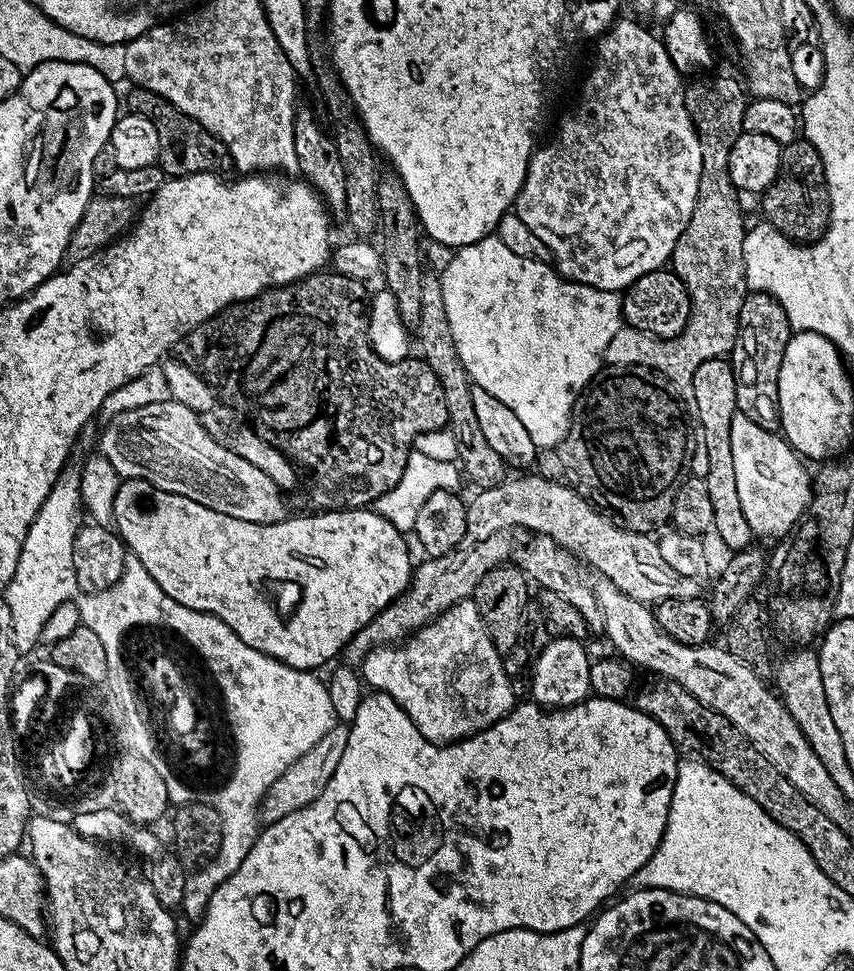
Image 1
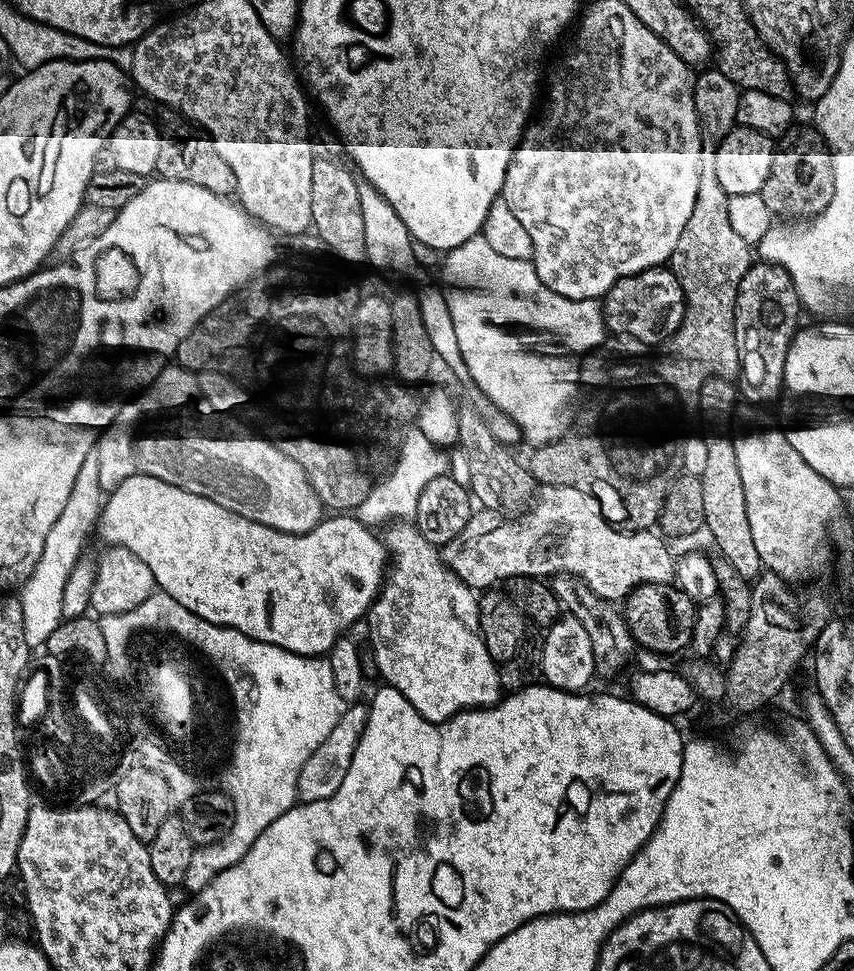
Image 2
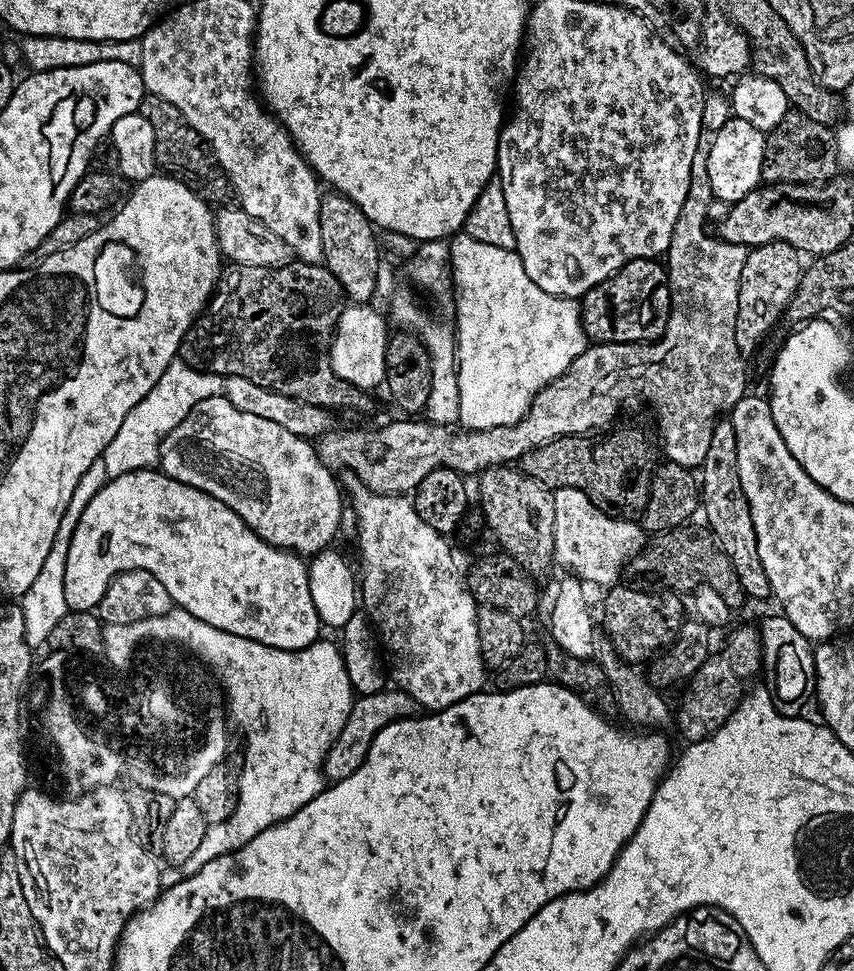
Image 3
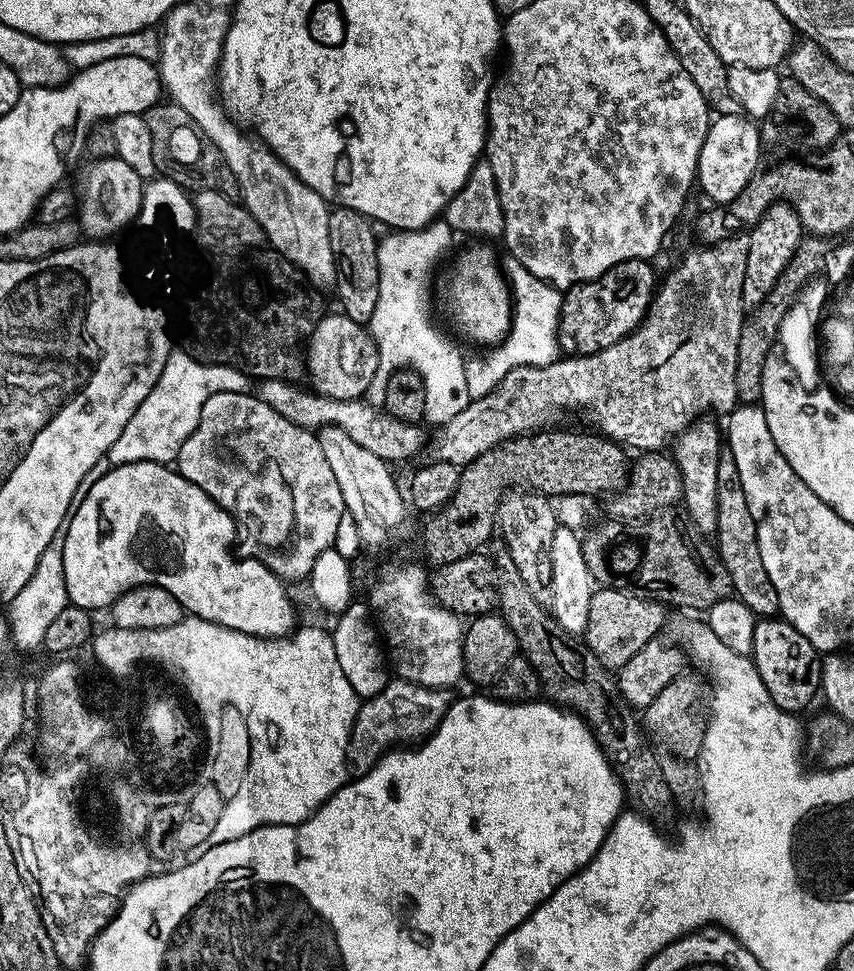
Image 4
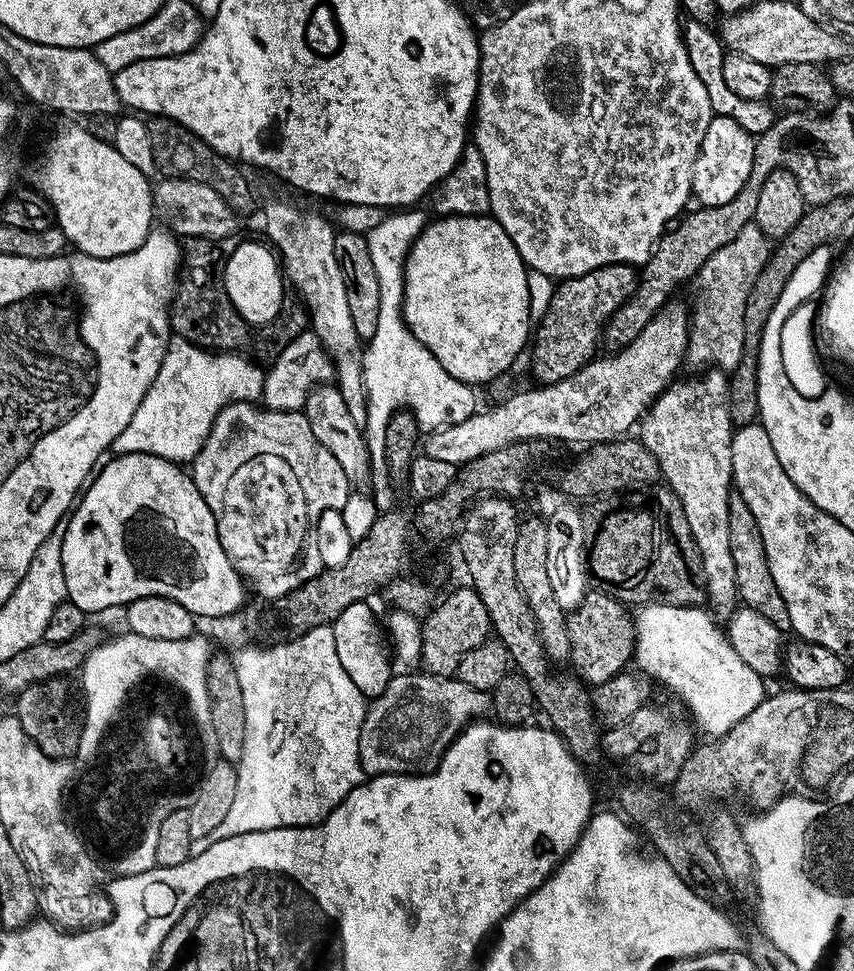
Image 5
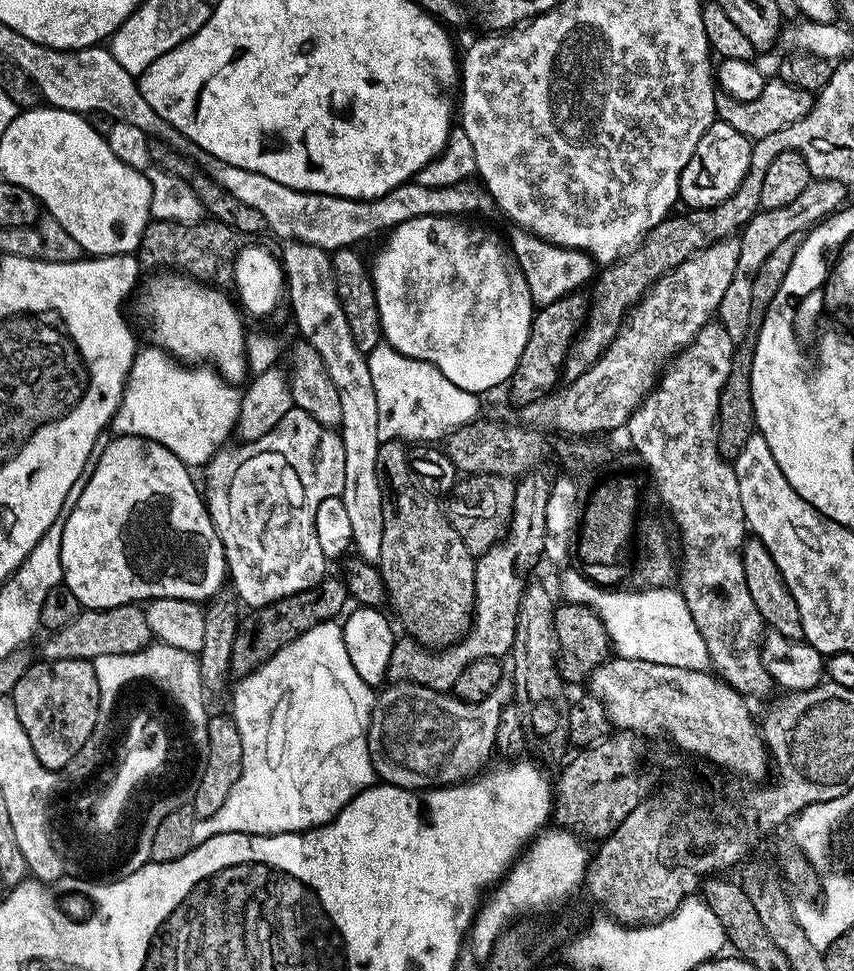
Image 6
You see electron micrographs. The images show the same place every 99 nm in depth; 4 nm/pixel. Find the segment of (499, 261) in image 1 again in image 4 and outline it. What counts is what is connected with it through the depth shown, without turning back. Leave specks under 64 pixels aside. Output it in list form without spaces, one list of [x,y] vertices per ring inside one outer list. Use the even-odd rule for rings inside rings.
[[[505,259],[502,267],[508,287],[512,290],[512,325],[508,335],[499,344],[487,349],[488,356],[469,359],[465,363],[466,386],[472,398],[481,398],[493,392],[502,378],[506,378],[506,374],[518,366],[525,364],[541,368],[552,364],[561,355],[560,343],[556,337],[556,327],[560,321],[561,289],[543,284],[514,259]]]

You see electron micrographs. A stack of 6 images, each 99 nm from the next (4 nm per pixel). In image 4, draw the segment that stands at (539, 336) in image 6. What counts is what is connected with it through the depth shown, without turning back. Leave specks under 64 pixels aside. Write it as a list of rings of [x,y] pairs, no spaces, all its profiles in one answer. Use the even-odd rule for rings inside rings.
[[[648,260],[618,262],[606,274],[567,289],[560,301],[560,321],[556,327],[561,353],[598,354],[606,346],[614,346],[614,342],[629,336],[644,321],[656,295],[658,276],[656,280],[656,272],[650,265]]]

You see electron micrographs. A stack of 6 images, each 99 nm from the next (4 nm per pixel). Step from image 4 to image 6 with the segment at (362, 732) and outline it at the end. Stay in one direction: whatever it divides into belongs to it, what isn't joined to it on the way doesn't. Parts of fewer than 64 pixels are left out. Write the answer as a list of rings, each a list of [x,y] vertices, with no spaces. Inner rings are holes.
[[[392,682],[384,690],[384,693],[381,691],[376,697],[368,727],[370,762],[383,783],[413,790],[447,788],[449,784],[462,784],[472,779],[483,772],[493,759],[491,756],[496,752],[500,719],[506,705],[511,701],[508,699],[512,696],[512,688],[508,682],[502,682],[487,698],[477,704],[467,704],[452,692],[435,692],[417,684]]]

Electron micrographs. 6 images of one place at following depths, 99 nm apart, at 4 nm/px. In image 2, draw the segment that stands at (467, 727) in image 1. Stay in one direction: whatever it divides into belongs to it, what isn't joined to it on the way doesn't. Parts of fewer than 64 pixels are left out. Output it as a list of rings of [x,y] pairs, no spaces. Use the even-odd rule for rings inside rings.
[[[392,522],[383,529],[384,547],[388,549],[390,567],[371,608],[366,613],[368,636],[372,639],[372,656],[387,687],[398,690],[422,718],[440,724],[468,708],[488,708],[501,699],[497,661],[490,658],[480,633],[480,601],[473,589],[460,581],[444,564],[437,545],[420,536],[415,523]]]

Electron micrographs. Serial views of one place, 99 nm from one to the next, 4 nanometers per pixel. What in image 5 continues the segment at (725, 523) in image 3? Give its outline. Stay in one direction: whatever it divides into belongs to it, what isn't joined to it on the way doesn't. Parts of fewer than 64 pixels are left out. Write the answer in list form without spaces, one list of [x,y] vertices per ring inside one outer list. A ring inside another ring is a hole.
[[[734,494],[730,502],[730,554],[734,558],[734,578],[739,603],[745,608],[762,614],[774,627],[781,630],[791,629],[790,610],[786,610],[786,598],[778,590],[778,582],[774,582],[774,574],[770,574],[770,563],[766,558],[766,546],[762,542],[762,533],[758,530],[758,520],[746,502]]]

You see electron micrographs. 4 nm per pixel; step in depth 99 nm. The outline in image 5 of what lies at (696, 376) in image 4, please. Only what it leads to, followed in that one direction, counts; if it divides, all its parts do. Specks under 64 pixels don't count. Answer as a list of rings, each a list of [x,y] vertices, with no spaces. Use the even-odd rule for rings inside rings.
[[[750,223],[746,226],[742,226],[742,230],[738,230],[738,234],[734,238],[730,238],[730,242],[726,242],[726,246],[722,246],[722,250],[718,250],[709,260],[704,261],[704,265],[701,266],[699,272],[696,273],[694,277],[694,285],[696,284],[696,312],[695,308],[694,311],[691,313],[690,316],[690,327],[688,329],[688,350],[686,353],[686,360],[687,363],[690,365],[692,364],[708,364],[704,366],[711,366],[713,369],[716,370],[731,370],[733,368],[736,368],[738,366],[738,362],[742,358],[742,354],[744,353],[744,335],[746,334],[746,297],[750,295],[750,290],[754,287],[754,278],[758,278],[758,274],[762,270],[762,266],[768,261],[768,253],[770,251],[770,237],[763,232],[759,226],[757,226],[756,223]]]

